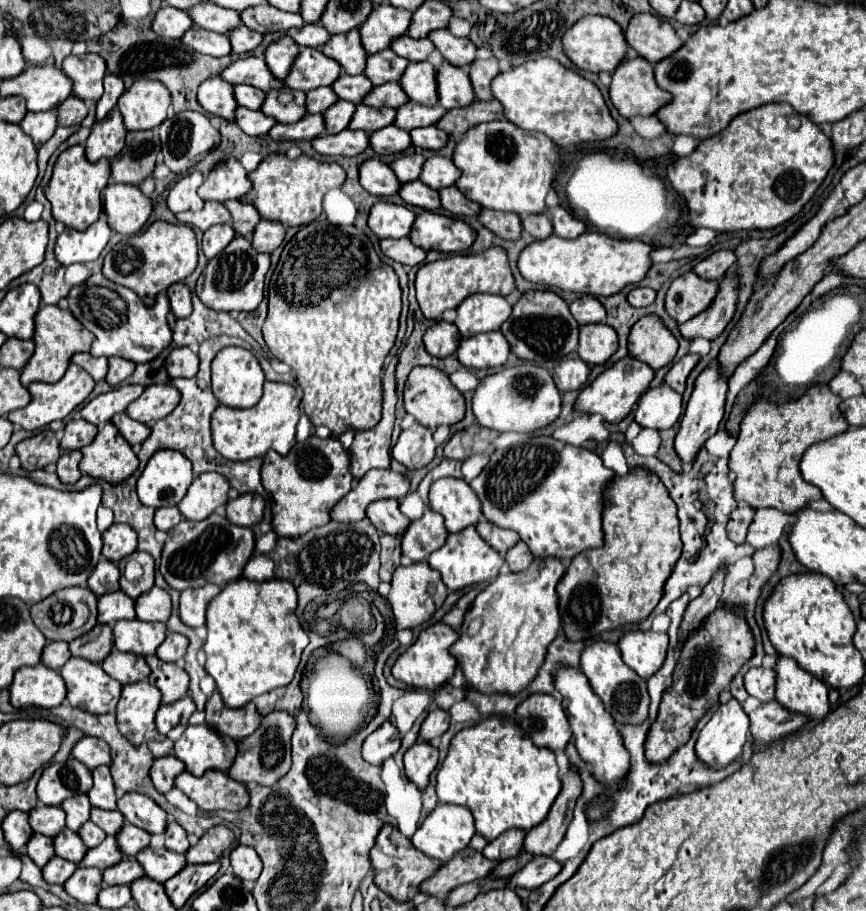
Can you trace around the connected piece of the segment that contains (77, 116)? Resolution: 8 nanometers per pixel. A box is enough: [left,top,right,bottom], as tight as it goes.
[58,96,88,126]

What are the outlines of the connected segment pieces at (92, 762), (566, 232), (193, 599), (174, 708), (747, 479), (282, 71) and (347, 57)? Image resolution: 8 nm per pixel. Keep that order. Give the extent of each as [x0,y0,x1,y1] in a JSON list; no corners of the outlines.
[[72,736,112,770],[550,206,586,238],[180,584,220,628],[156,696,196,734],[728,384,848,514],[266,36,300,80],[322,30,368,74]]

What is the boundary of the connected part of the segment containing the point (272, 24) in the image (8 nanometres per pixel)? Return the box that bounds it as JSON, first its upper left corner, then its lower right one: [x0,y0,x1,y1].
[240,4,304,34]

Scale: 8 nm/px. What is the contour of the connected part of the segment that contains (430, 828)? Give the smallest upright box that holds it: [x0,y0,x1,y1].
[412,804,474,862]

